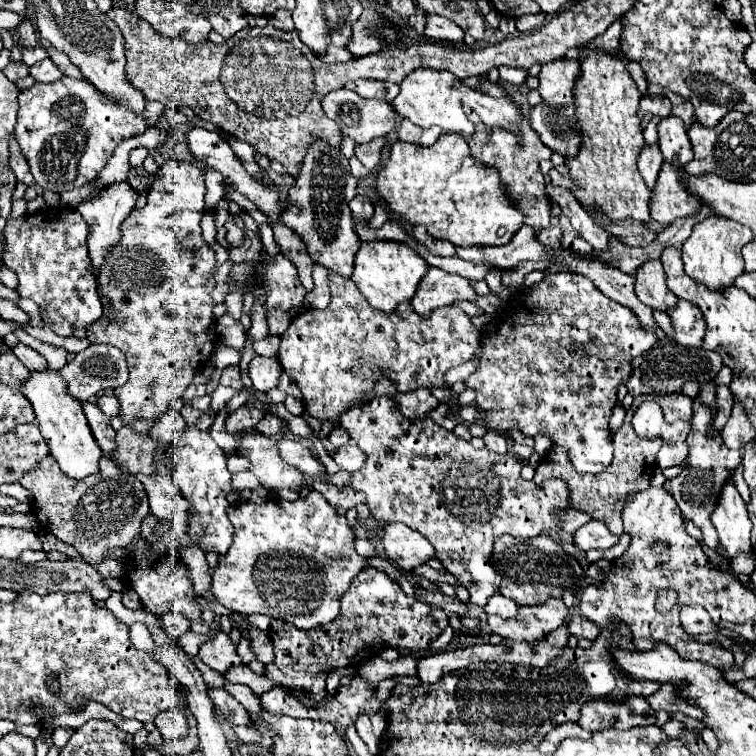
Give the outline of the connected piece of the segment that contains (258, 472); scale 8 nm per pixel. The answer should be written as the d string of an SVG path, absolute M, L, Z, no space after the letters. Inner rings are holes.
M243 435L239 439L239 455L249 459L249 471L269 491L279 491L285 487L299 491L303 485L303 475L297 467L285 463L279 457L275 443L275 439L265 435Z

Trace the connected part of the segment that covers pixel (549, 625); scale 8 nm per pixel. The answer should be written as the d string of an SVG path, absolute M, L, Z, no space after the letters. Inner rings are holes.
M549 599L543 605L519 607L515 619L503 619L499 615L489 615L489 627L493 633L515 639L515 641L535 641L545 637L549 631L565 623L569 611L561 599Z

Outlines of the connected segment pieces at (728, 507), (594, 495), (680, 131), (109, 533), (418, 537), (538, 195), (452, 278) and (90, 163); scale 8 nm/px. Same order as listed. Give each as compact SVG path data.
M729 477L727 485L721 491L721 497L717 501L717 507L711 515L711 521L719 535L717 553L731 561L733 555L739 553L751 553L751 521L747 517L747 505L741 499L739 491L733 485L733 479Z
M641 395L641 397L635 397L631 409L627 411L627 417L625 417L625 423L623 427L613 435L613 445L615 445L615 457L611 461L611 465L603 471L603 473L597 473L597 475L581 475L577 473L571 463L569 463L569 457L567 457L567 451L565 449L559 449L559 447L551 447L545 455L543 455L543 463L537 467L535 471L535 477L533 481L537 485L541 485L545 479L551 477L561 477L569 483L569 489L571 489L571 507L577 509L577 511L583 511L583 513L589 513L593 519L599 519L603 521L611 533L615 535L621 535L623 533L623 521L621 521L621 509L623 509L623 501L625 501L625 495L631 493L631 491L643 491L649 487L649 481L651 481L651 475L655 471L655 455L661 447L661 437L655 437L655 439L641 439L633 425L631 425L631 419L633 419L633 413L635 409L647 401L647 399L655 399L655 395Z
M675 115L663 117L657 125L657 135L659 135L659 147L665 163L683 167L693 159L691 143L683 127L683 121L679 117Z
M49 455L35 471L25 473L19 481L33 495L33 509L43 529L63 543L73 545L89 563L109 559L109 553L117 547L125 549L127 543L139 533L145 515L149 515L143 483L135 475L119 471L107 457L103 457L99 465L97 475L75 481L63 475L57 461Z
M403 523L383 527L381 545L385 549L387 559L405 571L425 565L431 557L435 557L433 545L421 533L413 531Z
M523 119L523 123L521 123L521 133L523 133L523 141L519 145L517 137L511 131L505 131L505 129L487 131L483 125L477 125L473 137L469 137L469 147L471 147L471 155L477 163L499 171L501 185L505 187L509 197L513 197L513 201L517 203L517 209L521 213L525 213L525 225L533 227L535 235L539 235L543 229L549 227L549 215L551 215L549 199L545 193L545 181L543 181L539 163L543 159L549 159L551 151L549 151L549 147L545 147L541 143L539 135L531 129L527 119Z
M429 267L425 279L421 279L415 293L413 311L425 319L437 307L451 305L455 301L473 301L477 293L469 287L469 281L459 275L449 275L439 267Z
M63 75L59 81L35 83L31 89L25 89L19 93L19 119L15 125L15 137L17 137L19 149L21 149L23 157L27 159L27 165L29 165L35 181L43 189L55 191L59 195L65 191L73 191L73 189L81 189L81 187L89 185L101 173L101 169L107 165L115 147L121 141L135 137L137 133L143 133L145 129L147 129L147 125L141 115L135 115L135 113L127 111L125 107L111 103L87 79Z

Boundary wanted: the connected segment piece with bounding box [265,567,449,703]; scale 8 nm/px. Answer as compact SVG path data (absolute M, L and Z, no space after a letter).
M365 567L343 595L341 613L333 623L305 631L281 619L271 621L269 635L273 637L275 661L267 665L265 675L283 685L289 697L301 701L301 695L305 695L313 703L319 703L328 694L326 678L329 669L365 663L387 647L405 653L423 653L427 651L429 641L447 625L449 615L443 609L423 603L413 595L405 595L403 589L383 571Z

